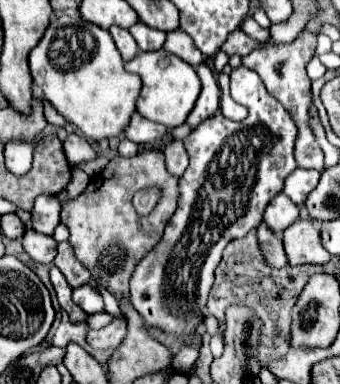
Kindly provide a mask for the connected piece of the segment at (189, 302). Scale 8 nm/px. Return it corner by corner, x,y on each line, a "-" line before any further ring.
245,66
233,68
231,96
237,98
237,102
249,110
247,118
241,122
233,122
221,112
217,112
183,140
185,150
189,154
189,166
179,180
177,210
167,222
163,238
139,260
129,280
133,308
145,318
147,326
155,326
165,332
193,334
195,328
201,326
205,314
205,300
213,284
213,272
221,260
223,248
231,240
243,238
251,228
261,224
265,206
275,194
281,192
285,178
297,168
293,158
297,124
291,114
277,100
273,100
273,96
269,96
257,72

